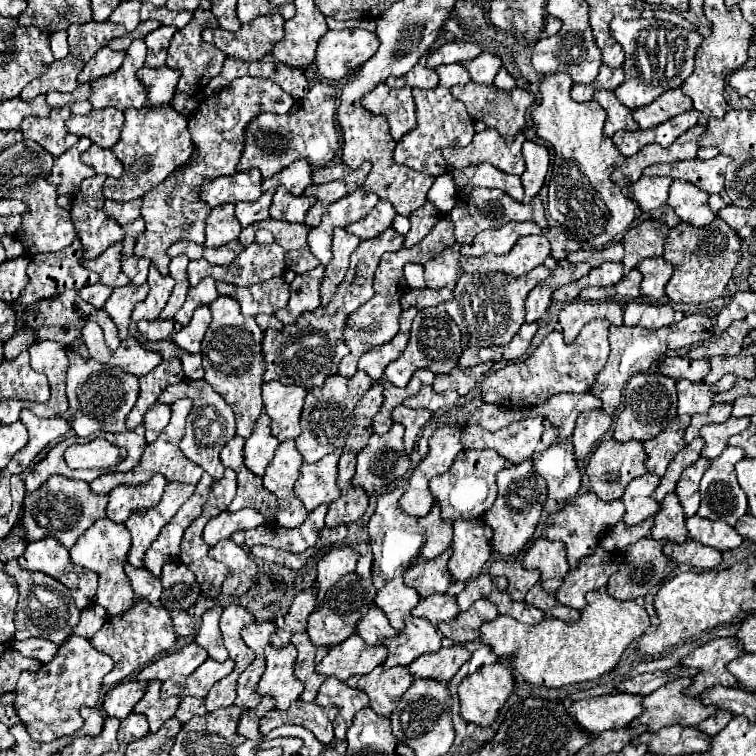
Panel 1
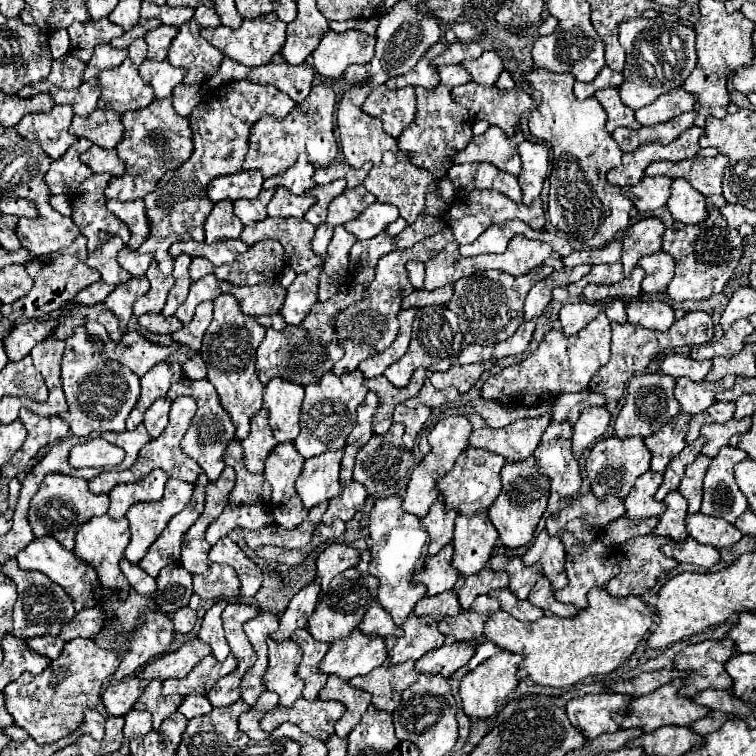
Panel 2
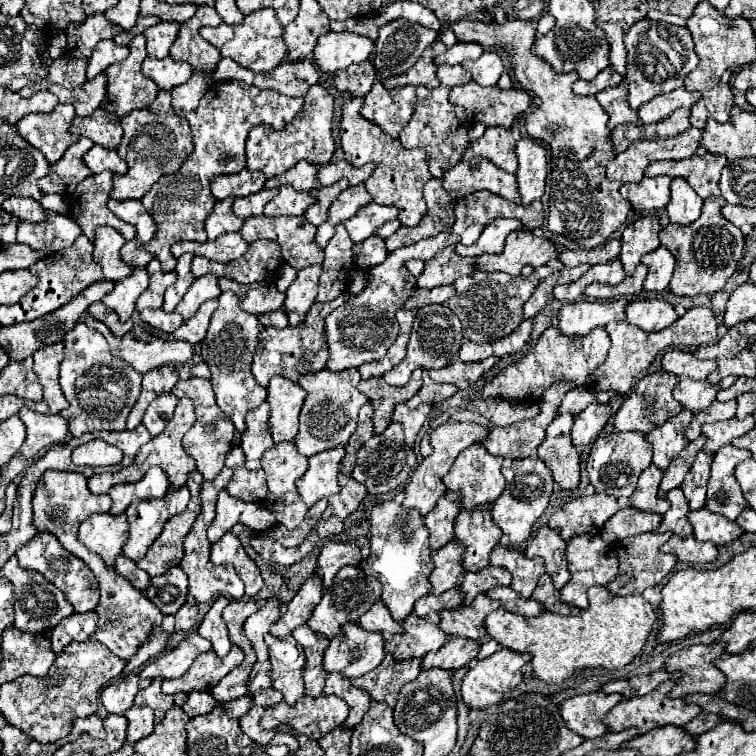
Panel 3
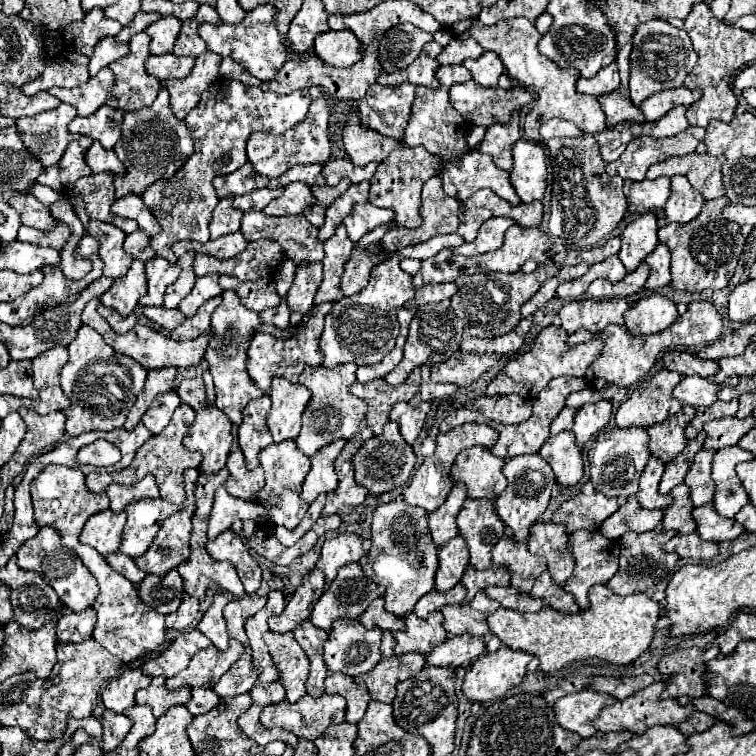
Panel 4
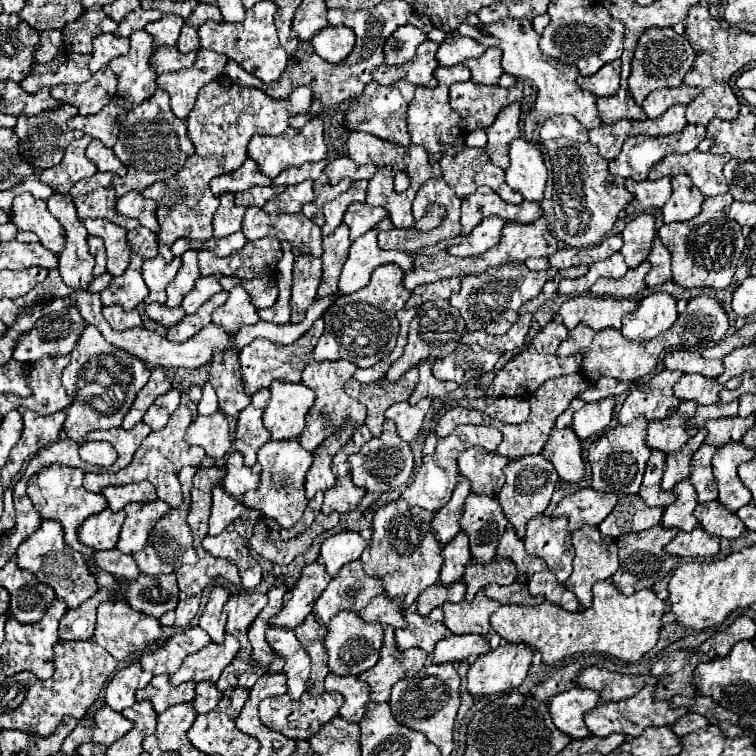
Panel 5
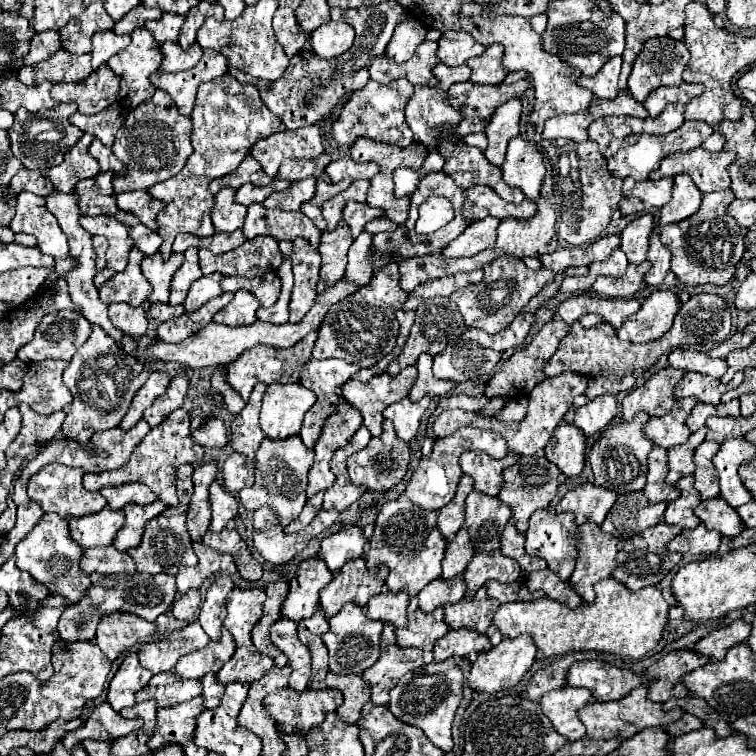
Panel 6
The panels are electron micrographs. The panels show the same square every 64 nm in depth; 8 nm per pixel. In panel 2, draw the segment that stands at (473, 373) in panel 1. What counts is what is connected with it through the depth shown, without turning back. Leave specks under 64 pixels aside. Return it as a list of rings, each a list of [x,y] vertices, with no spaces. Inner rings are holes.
[[[476,362],[476,364],[452,364],[446,372],[432,372],[430,382],[436,388],[446,388],[446,386],[456,386],[460,394],[468,392],[480,378],[484,370],[490,370],[492,366],[488,362]]]

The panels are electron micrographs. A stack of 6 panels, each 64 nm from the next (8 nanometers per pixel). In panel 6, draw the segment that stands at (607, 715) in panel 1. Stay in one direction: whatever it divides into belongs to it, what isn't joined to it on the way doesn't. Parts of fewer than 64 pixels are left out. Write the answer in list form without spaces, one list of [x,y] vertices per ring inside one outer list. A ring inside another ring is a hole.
[[[564,686],[546,692],[538,704],[542,706],[542,712],[550,718],[554,730],[574,742],[586,736],[584,724],[580,722],[576,710],[580,710],[580,706],[586,706],[588,702],[592,702],[592,694],[588,694],[588,690]]]

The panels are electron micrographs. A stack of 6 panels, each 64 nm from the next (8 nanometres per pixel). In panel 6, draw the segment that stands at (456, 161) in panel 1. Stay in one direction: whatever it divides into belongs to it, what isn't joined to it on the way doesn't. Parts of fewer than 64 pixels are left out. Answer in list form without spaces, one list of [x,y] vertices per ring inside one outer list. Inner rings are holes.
[[[518,98],[508,100],[492,114],[492,118],[490,118],[490,122],[488,122],[486,130],[484,130],[486,136],[488,136],[488,148],[484,150],[484,156],[494,166],[504,164],[508,140],[518,134],[520,112],[522,112],[520,100]]]

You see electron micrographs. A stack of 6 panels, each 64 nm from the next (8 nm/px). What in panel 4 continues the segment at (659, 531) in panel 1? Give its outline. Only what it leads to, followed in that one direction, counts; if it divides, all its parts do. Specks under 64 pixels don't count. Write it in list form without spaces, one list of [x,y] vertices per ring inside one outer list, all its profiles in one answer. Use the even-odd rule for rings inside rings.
[[[686,484],[674,486],[670,496],[674,502],[664,510],[662,518],[662,528],[664,530],[676,530],[678,534],[690,534],[696,530],[696,522],[692,518],[692,500],[690,500],[690,490]]]

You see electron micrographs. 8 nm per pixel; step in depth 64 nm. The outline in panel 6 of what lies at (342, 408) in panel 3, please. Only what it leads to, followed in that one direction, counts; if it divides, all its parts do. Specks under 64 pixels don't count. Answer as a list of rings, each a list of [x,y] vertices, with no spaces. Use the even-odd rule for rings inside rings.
[[[312,358],[302,366],[300,384],[310,388],[318,398],[316,404],[306,412],[300,430],[300,438],[308,448],[312,448],[316,444],[316,438],[320,438],[324,418],[336,412],[336,402],[338,402],[336,386],[342,386],[358,370],[360,368],[336,358],[328,358],[328,360]]]

